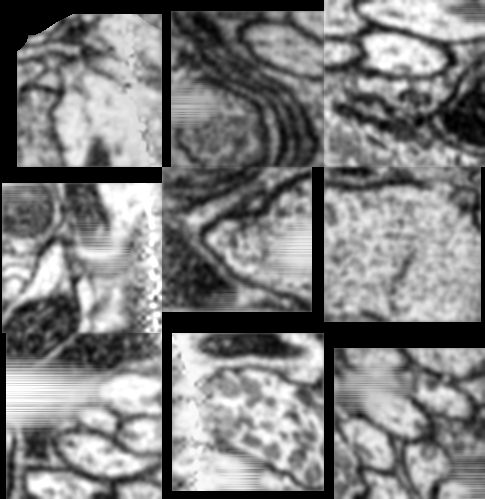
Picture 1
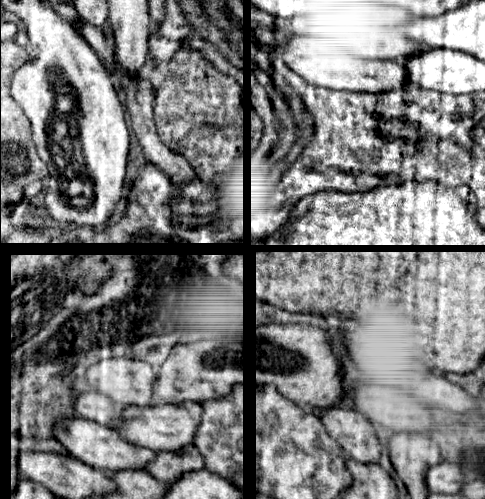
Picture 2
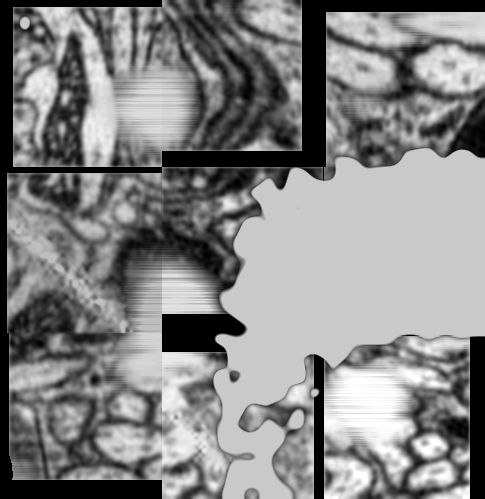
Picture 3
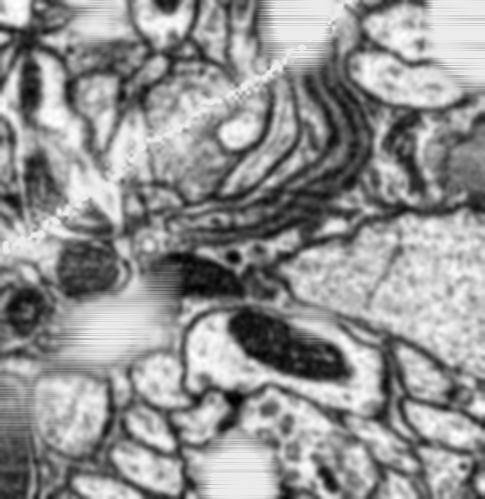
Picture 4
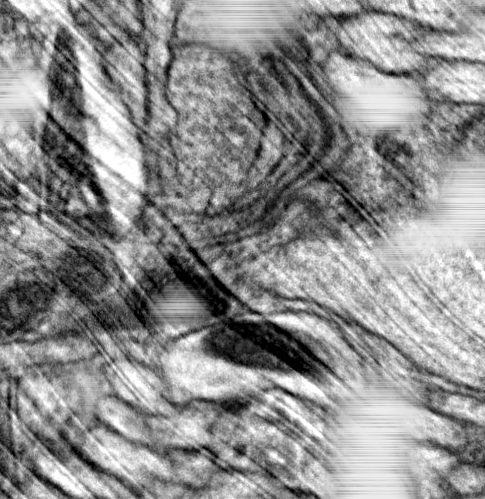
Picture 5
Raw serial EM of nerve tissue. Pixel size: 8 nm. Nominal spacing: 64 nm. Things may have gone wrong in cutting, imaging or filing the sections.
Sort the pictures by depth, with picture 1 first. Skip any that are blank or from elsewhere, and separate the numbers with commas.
1, 2, 3, 5, 4

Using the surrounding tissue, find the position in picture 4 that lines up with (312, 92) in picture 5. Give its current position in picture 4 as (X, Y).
(320, 86)

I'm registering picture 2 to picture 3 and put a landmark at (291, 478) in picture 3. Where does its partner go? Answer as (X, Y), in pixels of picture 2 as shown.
(328, 472)

